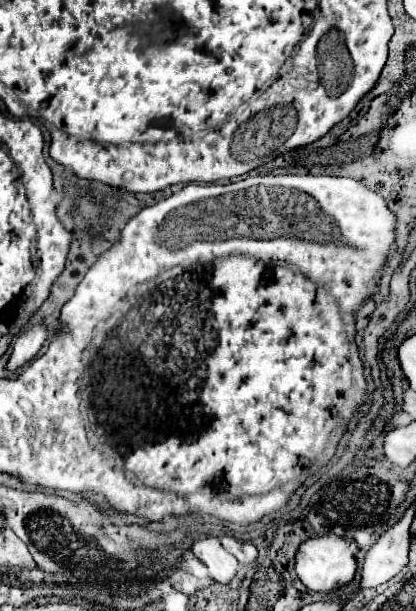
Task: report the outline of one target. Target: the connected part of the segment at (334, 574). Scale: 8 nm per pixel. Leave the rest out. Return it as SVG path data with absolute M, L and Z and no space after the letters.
M322 534L308 538L300 544L296 552L296 574L314 592L332 592L344 584L348 584L354 578L356 572L356 560L348 550L348 544L344 538L336 534Z

